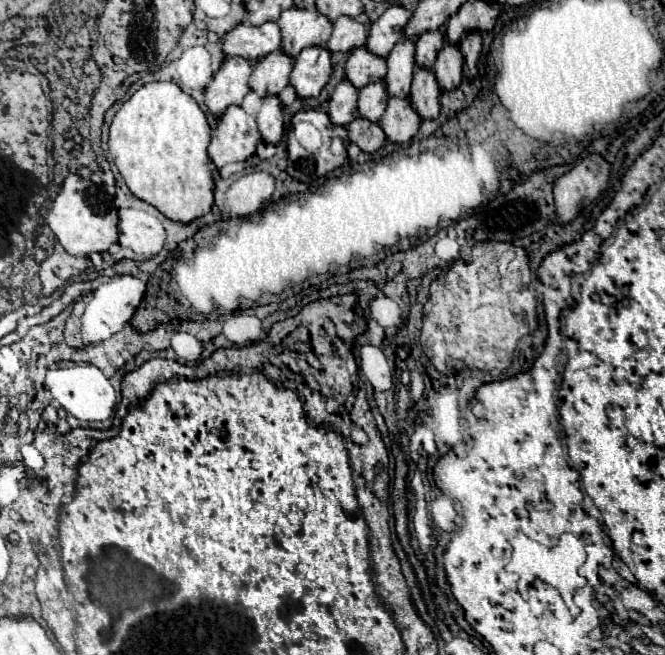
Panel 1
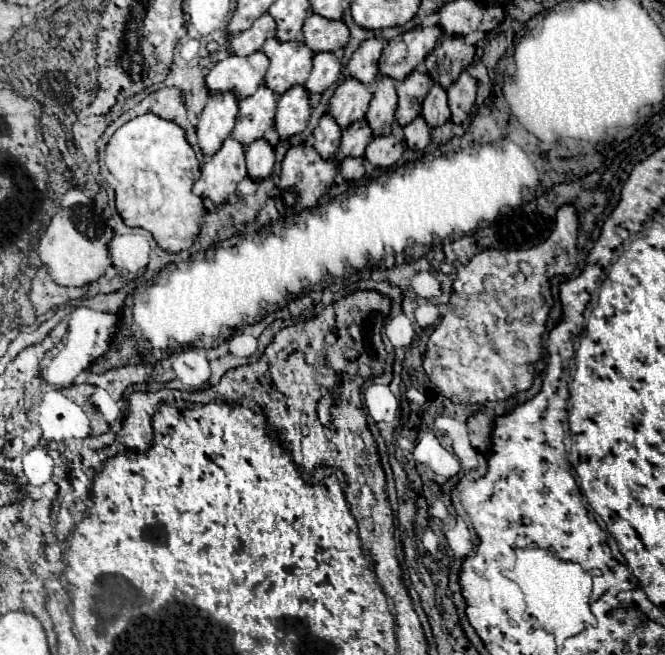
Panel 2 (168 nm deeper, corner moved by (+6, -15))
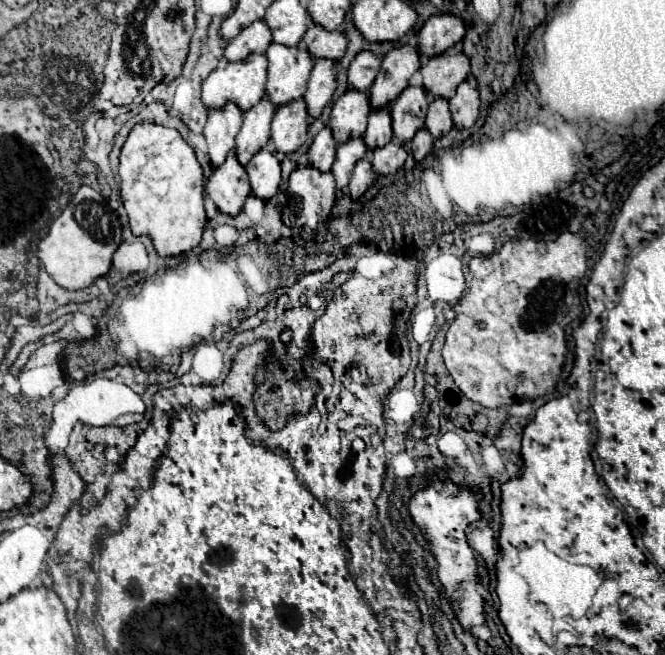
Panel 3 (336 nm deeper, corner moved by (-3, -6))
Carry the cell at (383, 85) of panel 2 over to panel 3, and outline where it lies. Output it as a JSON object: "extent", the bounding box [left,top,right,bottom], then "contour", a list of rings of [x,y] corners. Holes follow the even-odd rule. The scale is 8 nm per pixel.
{"extent":[363,105,393,149],"contour":[[[391,105],[371,111],[369,125],[367,125],[367,131],[365,131],[363,139],[365,139],[369,149],[387,145],[393,139],[393,131],[391,131]]]}

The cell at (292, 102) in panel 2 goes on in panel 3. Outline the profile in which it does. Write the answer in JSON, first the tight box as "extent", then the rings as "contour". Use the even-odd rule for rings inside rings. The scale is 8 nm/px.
{"extent":[271,99,307,153],"contour":[[[295,99],[295,103],[287,103],[287,107],[279,107],[275,111],[271,139],[279,151],[293,153],[307,141],[307,127],[307,105],[303,99]]]}

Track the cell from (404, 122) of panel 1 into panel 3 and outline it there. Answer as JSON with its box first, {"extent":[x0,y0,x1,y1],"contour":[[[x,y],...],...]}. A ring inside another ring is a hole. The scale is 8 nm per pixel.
{"extent":[371,141,407,175],"contour":[[[397,141],[387,143],[387,147],[375,147],[373,157],[371,157],[371,165],[373,171],[379,175],[389,175],[395,173],[407,159],[407,151],[403,149],[403,145],[399,145]]]}

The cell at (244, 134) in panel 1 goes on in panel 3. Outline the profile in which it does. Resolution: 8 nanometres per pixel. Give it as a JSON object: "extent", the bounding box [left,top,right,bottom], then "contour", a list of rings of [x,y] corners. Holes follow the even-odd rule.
{"extent":[207,151,251,215],"contour":[[[231,151],[225,163],[219,165],[209,177],[207,195],[223,213],[237,215],[249,193],[251,193],[251,185],[247,183],[247,171],[237,161],[235,151]]]}

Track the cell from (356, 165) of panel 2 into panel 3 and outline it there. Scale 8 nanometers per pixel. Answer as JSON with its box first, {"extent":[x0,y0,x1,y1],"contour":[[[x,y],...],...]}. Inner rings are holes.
{"extent":[349,159,375,201],"contour":[[[361,159],[355,169],[353,169],[353,175],[351,175],[351,181],[349,181],[349,193],[351,193],[351,199],[357,201],[365,191],[367,187],[373,183],[375,179],[375,173],[373,173],[373,167],[369,163],[369,159]]]}

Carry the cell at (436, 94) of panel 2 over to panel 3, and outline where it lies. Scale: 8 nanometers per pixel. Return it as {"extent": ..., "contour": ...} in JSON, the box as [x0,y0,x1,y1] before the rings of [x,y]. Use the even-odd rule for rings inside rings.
{"extent":[425,97,453,137],"contour":[[[433,97],[429,103],[429,111],[427,111],[427,119],[425,119],[425,129],[435,137],[443,137],[445,133],[449,133],[449,129],[453,127],[453,119],[451,119],[451,111],[449,111],[449,103],[443,97]]]}

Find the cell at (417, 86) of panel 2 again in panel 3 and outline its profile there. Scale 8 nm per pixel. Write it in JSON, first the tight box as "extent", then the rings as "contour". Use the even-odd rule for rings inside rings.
{"extent":[391,87,429,143],"contour":[[[407,87],[393,101],[391,117],[393,117],[393,135],[397,135],[403,143],[413,139],[413,135],[423,127],[427,115],[429,95],[425,87]]]}

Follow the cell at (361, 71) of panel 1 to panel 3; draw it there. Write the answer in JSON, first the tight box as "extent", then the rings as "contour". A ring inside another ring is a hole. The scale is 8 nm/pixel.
{"extent":[329,89,371,143],"contour":[[[347,89],[333,105],[329,127],[333,129],[333,137],[339,143],[345,143],[353,137],[361,137],[367,129],[367,117],[371,113],[369,95],[365,91]]]}

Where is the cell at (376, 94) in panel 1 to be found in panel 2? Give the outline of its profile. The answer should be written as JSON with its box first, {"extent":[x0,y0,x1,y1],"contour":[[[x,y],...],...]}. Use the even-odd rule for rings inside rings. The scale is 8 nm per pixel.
{"extent":[332,120,372,166],"contour":[[[364,120],[354,122],[350,128],[346,128],[342,132],[342,142],[340,142],[340,148],[334,154],[332,162],[336,166],[340,166],[340,162],[344,158],[360,158],[360,156],[364,156],[364,150],[366,150],[370,140],[372,140],[372,132],[370,132],[368,124]]]}

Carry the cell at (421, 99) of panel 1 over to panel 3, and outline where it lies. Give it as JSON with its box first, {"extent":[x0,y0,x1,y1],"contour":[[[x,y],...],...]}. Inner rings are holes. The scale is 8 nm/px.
{"extent":[411,127,433,163],"contour":[[[423,127],[423,129],[419,129],[417,133],[415,133],[415,137],[413,137],[413,141],[411,141],[411,151],[413,151],[413,157],[415,157],[415,161],[419,163],[429,151],[431,151],[431,147],[433,147],[433,139],[431,139],[431,133]]]}

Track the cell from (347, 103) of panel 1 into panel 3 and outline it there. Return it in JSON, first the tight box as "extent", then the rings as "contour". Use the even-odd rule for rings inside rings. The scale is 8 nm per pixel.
{"extent":[309,127,337,171],"contour":[[[323,127],[323,131],[319,131],[309,147],[309,163],[321,171],[329,171],[335,161],[335,149],[337,141],[331,133],[331,127]]]}

